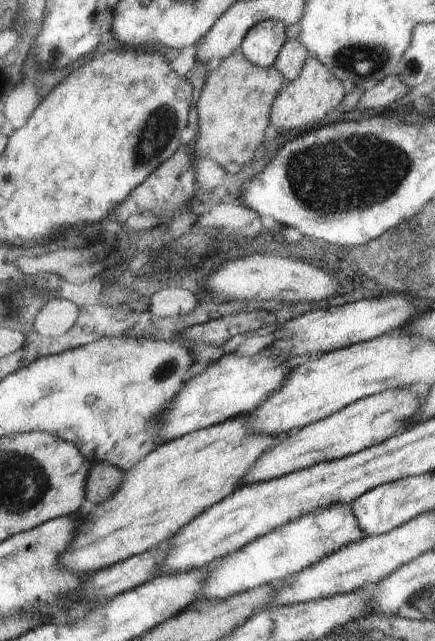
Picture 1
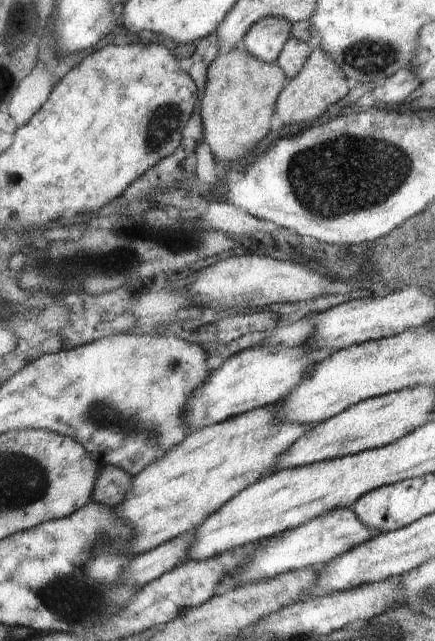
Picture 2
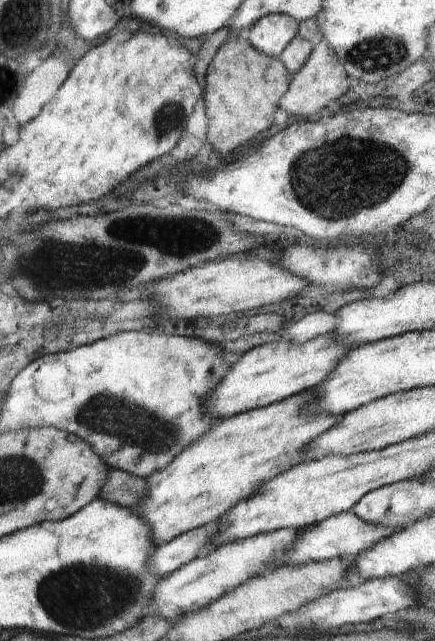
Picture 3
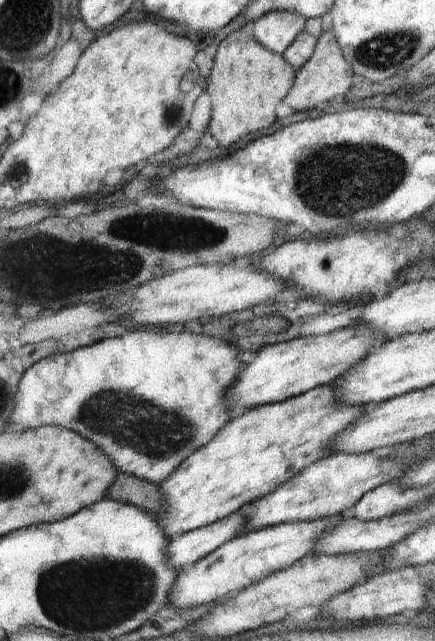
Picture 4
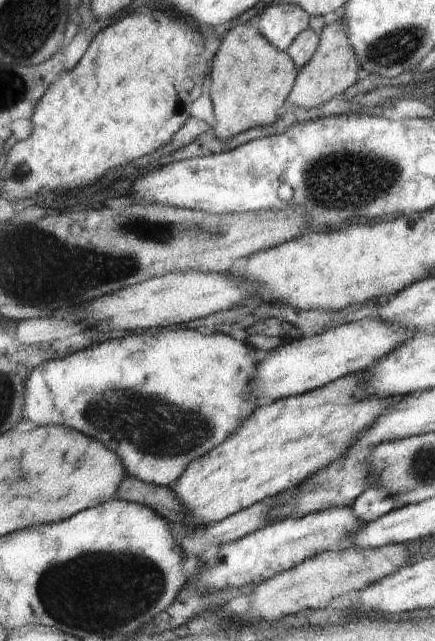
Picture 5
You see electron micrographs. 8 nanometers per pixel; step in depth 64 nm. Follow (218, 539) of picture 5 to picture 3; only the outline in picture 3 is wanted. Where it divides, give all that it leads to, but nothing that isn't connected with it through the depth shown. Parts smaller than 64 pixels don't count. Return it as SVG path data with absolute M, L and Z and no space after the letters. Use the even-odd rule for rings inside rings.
M213 522L160 544L149 562L149 569L160 578L167 577L190 561L214 552L218 548L215 537L220 530L221 522Z

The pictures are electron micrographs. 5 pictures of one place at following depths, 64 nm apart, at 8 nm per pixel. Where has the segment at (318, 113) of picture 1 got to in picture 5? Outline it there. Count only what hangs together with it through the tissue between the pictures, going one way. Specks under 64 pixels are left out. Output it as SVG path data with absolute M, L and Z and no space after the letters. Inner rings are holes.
M341 17L331 24L324 25L319 35L319 45L316 52L308 61L308 64L298 70L295 83L287 96L287 102L292 107L312 108L322 106L332 98L342 97L343 92L359 80L359 70L361 70L361 66L350 44L345 20Z

